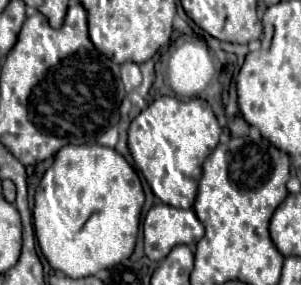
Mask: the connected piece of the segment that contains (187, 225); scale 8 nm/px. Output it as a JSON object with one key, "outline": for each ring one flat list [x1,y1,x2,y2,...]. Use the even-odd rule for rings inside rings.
{"outline":[[157,204,147,212,143,222,145,256,159,262,171,252,173,246,195,246,203,234,205,228,193,210]]}

